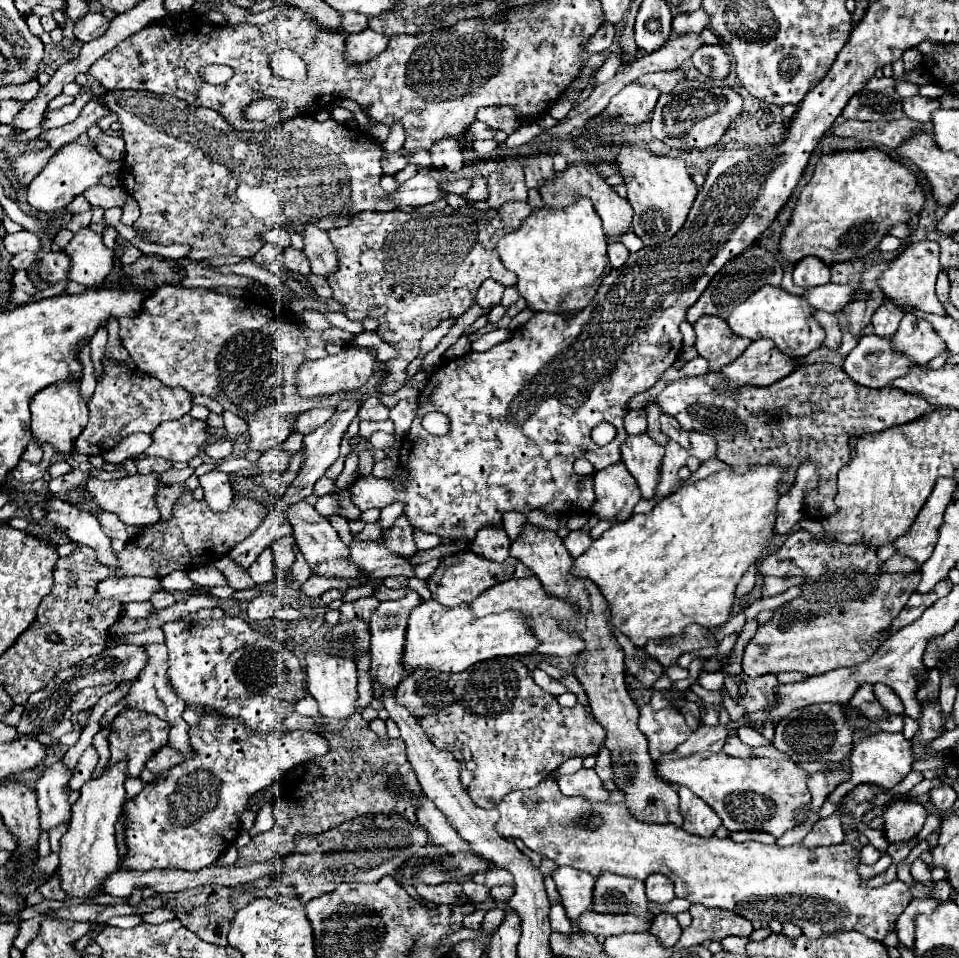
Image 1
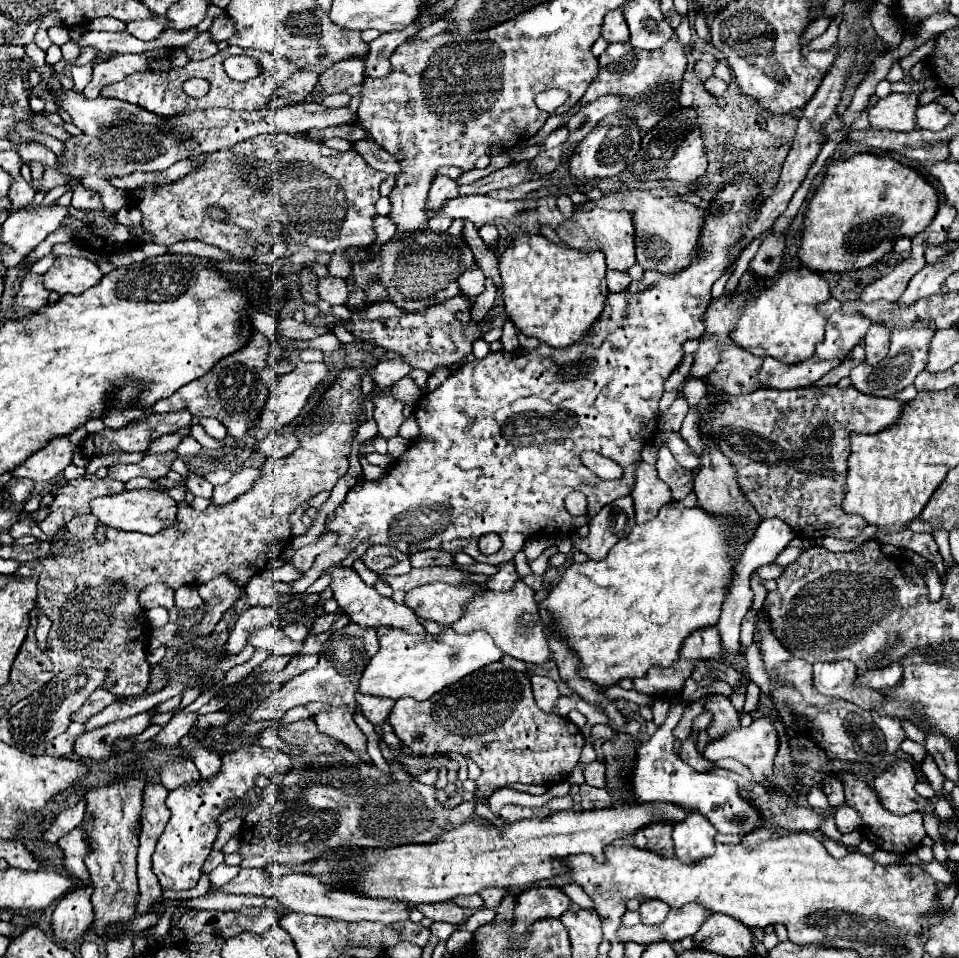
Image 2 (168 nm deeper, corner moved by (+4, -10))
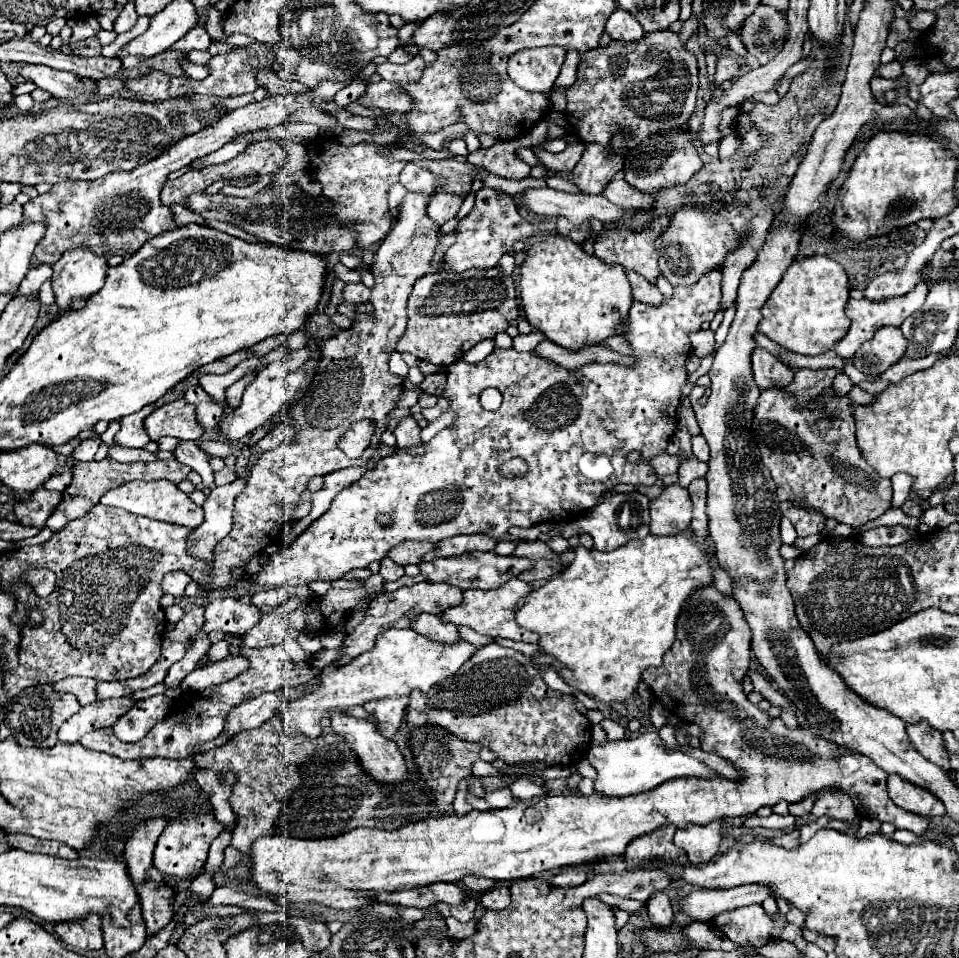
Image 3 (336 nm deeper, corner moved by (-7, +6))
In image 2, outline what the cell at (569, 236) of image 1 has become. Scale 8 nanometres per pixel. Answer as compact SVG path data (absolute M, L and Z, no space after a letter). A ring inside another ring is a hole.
M520 234L504 250L498 268L502 278L502 296L508 320L512 320L516 330L522 332L524 336L534 336L552 348L566 348L582 340L586 332L592 328L592 324L600 318L600 312L604 310L608 286L606 286L604 254L600 250L588 252L588 250L560 248L540 234L536 236Z

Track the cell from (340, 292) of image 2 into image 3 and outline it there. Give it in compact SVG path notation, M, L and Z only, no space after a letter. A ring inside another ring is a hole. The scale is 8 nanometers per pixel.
M351 282L351 284L345 284L345 290L343 290L343 298L351 304L357 304L357 302L367 302L369 300L369 288L363 284L363 282Z

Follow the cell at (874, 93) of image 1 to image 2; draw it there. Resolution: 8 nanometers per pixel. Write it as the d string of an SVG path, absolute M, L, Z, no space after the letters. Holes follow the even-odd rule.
M890 94L868 110L868 120L876 130L908 132L916 128L918 94Z

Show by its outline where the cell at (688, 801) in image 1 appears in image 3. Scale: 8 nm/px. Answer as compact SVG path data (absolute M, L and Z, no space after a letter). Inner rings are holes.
M713 820L705 826L687 824L675 832L675 844L687 852L691 864L703 864L717 856L723 838L723 820Z

